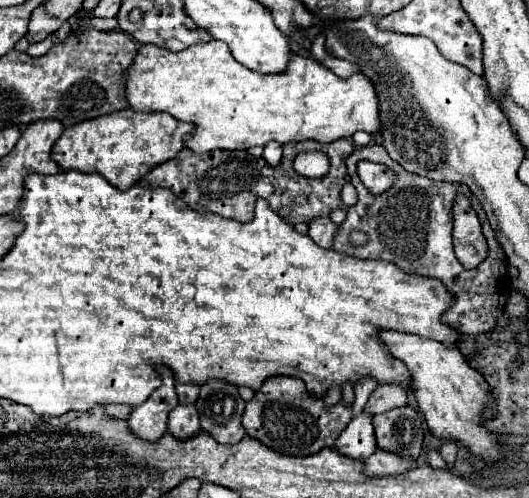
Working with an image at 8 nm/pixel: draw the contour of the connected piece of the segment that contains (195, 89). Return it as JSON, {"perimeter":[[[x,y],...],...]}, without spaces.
{"perimeter":[[[222,41],[192,45],[178,53],[142,45],[134,63],[126,69],[126,101],[134,111],[164,111],[178,121],[194,123],[194,131],[184,137],[184,147],[196,155],[214,149],[250,149],[254,145],[266,145],[268,141],[290,143],[314,139],[330,143],[342,137],[350,139],[356,131],[378,133],[378,97],[366,75],[358,73],[344,81],[316,59],[302,55],[292,55],[284,73],[262,75],[240,65]]]}

